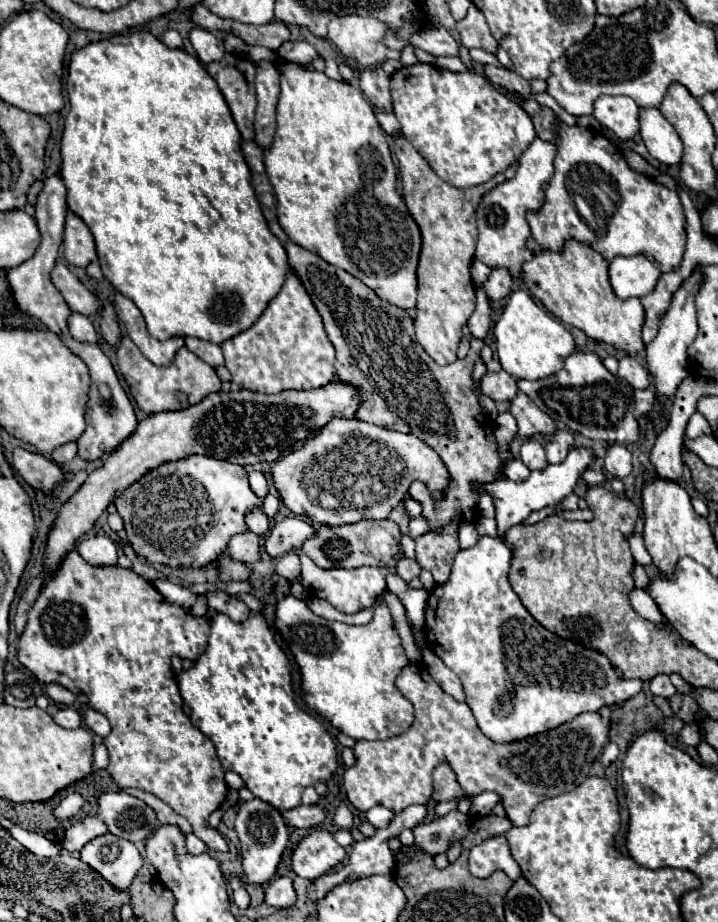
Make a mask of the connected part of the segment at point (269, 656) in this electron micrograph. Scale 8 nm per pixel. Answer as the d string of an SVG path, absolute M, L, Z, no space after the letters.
M250 611L244 621L232 621L226 613L214 613L210 623L212 633L208 647L190 669L178 675L180 695L192 711L190 721L216 745L222 767L226 771L236 771L258 799L274 805L276 809L298 807L306 787L328 783L332 779L332 773L338 769L338 741L318 717L296 705L292 665L276 643L262 611Z

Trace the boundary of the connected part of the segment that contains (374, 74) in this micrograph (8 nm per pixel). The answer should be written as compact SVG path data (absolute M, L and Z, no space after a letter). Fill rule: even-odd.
M370 67L358 73L360 89L362 93L374 103L376 107L382 107L386 111L392 111L392 101L390 101L390 75L382 67Z

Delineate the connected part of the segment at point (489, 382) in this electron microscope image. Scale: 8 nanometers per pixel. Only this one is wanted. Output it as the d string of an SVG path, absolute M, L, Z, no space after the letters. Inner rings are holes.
M506 371L486 373L484 379L480 381L480 387L482 387L482 393L492 397L494 401L510 401L518 393L516 377Z

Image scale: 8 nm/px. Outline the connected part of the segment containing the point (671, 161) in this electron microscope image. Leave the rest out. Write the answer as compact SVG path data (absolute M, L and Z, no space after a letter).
M640 109L640 135L654 159L662 165L678 165L682 159L682 141L660 109Z

